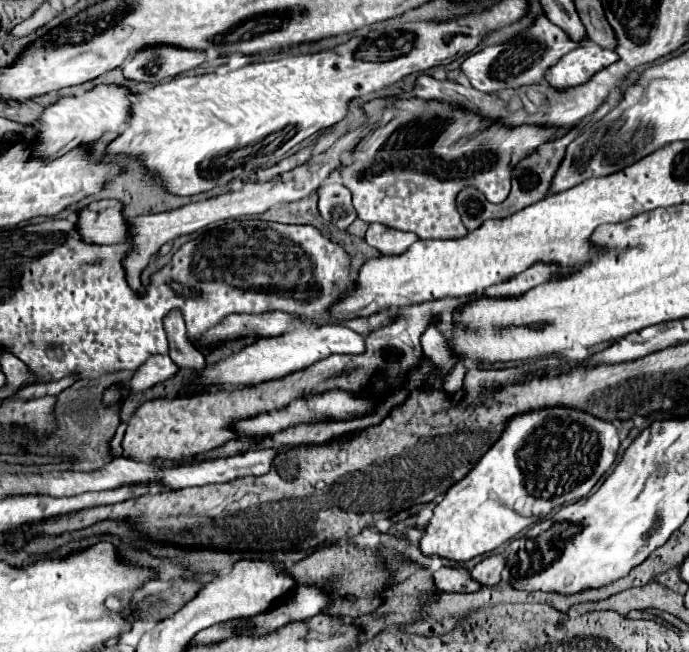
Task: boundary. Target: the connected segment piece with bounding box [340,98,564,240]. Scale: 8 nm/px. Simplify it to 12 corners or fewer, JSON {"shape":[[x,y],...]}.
{"shape":[[396,100],[342,168],[358,218],[468,231],[456,192],[506,200],[550,128]]}

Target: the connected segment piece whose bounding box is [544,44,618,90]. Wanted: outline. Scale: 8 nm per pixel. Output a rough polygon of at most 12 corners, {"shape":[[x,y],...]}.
{"shape":[[598,44],[578,46],[546,72],[558,90],[588,82],[618,60]]}

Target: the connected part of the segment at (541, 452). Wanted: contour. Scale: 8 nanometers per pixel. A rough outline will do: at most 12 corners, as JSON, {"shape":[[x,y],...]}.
{"shape":[[546,406],[446,492],[420,540],[492,552],[614,466],[612,422]]}

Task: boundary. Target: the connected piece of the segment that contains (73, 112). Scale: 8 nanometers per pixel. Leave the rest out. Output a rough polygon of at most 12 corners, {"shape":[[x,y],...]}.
{"shape":[[98,84],[42,114],[36,154],[62,156],[122,132],[126,86]]}

